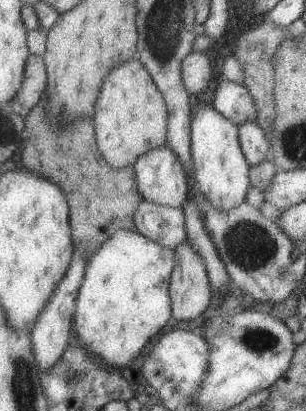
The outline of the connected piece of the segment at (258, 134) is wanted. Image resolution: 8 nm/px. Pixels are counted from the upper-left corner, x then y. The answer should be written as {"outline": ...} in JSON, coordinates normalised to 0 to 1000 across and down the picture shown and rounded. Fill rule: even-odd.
{"outline":[[[840,294],[781,302],[778,338],[814,404],[833,406],[853,392],[882,384],[882,345]]]}

